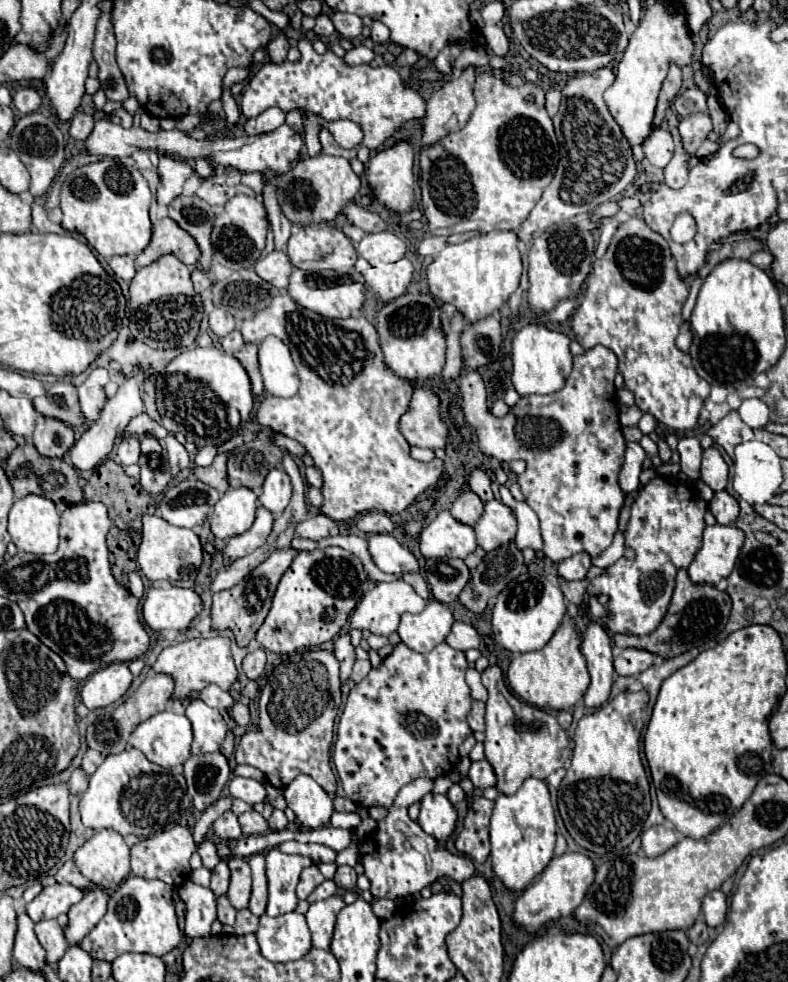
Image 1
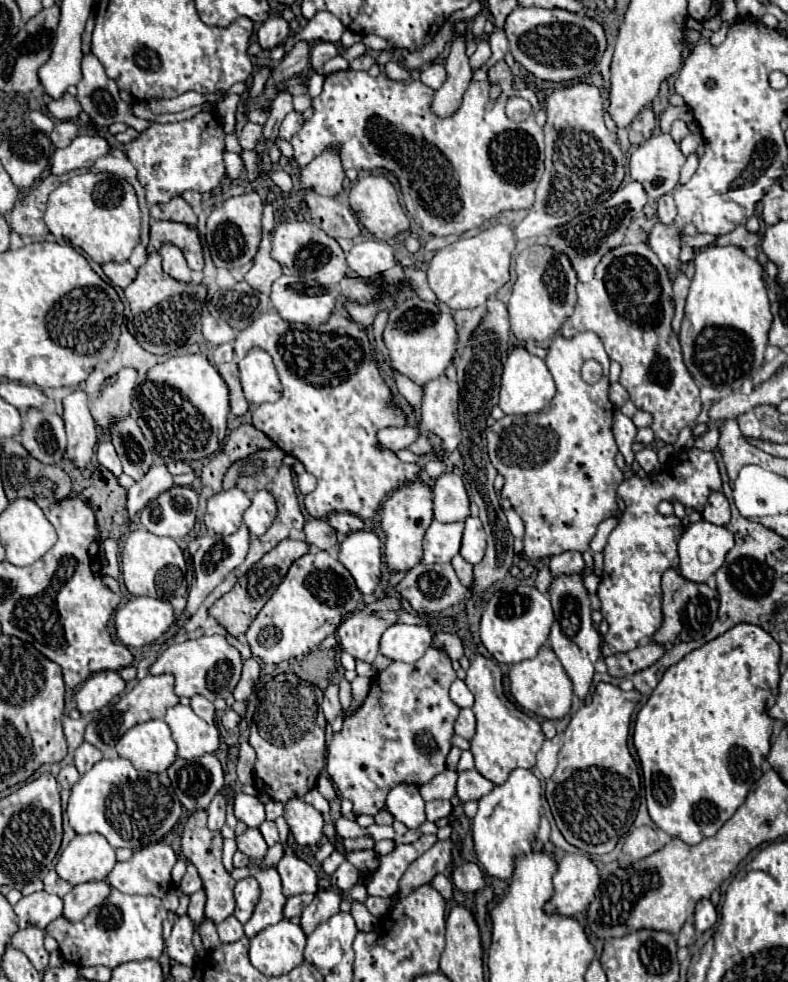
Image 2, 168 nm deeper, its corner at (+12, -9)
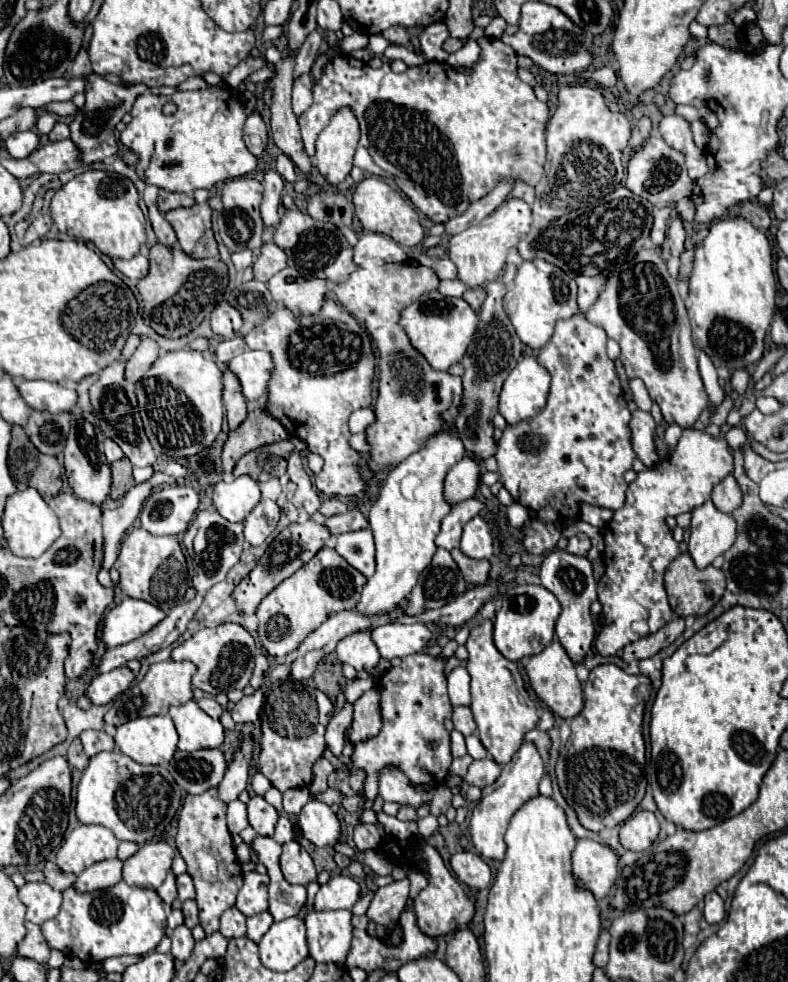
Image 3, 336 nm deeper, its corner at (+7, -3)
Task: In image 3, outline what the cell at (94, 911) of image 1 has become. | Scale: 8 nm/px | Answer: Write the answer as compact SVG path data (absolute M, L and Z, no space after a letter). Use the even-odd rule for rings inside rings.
M118 858L114 860L102 860L92 866L88 866L78 878L74 888L78 892L94 892L100 888L110 888L122 880L122 862Z

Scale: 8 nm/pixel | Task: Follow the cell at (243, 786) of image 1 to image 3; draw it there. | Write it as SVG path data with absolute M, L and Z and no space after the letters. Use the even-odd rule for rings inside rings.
M250 796L248 800L248 822L250 826L264 836L272 836L274 824L278 820L278 812L270 806L264 796Z

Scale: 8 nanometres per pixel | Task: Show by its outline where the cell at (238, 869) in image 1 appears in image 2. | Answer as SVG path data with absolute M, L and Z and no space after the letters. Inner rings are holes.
M195 810L185 828L183 828L183 836L181 836L181 854L197 868L201 882L203 882L203 890L207 894L207 902L205 902L205 918L219 924L223 922L227 916L233 914L235 910L235 898L233 898L233 888L235 888L235 880L231 878L231 874L225 870L223 862L221 862L221 846L223 846L223 836L221 832L213 832L207 828L207 814L205 810Z

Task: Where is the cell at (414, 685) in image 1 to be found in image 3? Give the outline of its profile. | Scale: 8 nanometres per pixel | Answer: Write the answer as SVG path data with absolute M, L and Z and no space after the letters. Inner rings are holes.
M412 654L402 658L400 666L390 668L380 680L380 710L382 730L378 736L356 742L350 764L350 774L364 772L364 796L374 800L379 793L379 772L384 764L400 768L410 782L440 786L448 776L452 754L448 750L448 732L444 720L452 714L452 704L446 692L446 658Z

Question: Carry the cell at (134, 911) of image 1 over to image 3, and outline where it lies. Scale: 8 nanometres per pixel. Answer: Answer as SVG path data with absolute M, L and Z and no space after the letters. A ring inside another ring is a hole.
M120 880L116 886L98 892L80 894L74 888L64 890L64 902L56 918L42 924L42 934L50 948L76 956L84 964L102 962L110 956L144 956L160 944L166 930L166 908L156 890L128 886Z

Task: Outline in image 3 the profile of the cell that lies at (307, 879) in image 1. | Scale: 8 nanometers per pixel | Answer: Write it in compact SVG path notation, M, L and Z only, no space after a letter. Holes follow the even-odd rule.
M288 842L282 846L282 856L280 856L280 868L282 868L282 874L284 878L290 882L290 884L310 884L310 882L316 882L316 868L314 868L314 862L310 858L310 854L298 844L298 842Z

